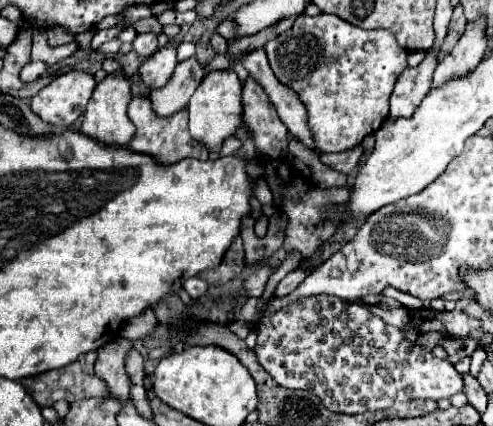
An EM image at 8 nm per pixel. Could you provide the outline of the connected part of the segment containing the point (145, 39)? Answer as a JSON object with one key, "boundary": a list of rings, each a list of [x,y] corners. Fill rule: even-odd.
{"boundary":[[[154,32],[138,34],[138,36],[134,38],[134,42],[132,42],[132,48],[134,48],[140,56],[144,56],[144,58],[152,56],[152,54],[158,50],[158,40],[156,40],[156,34],[154,34]]]}

